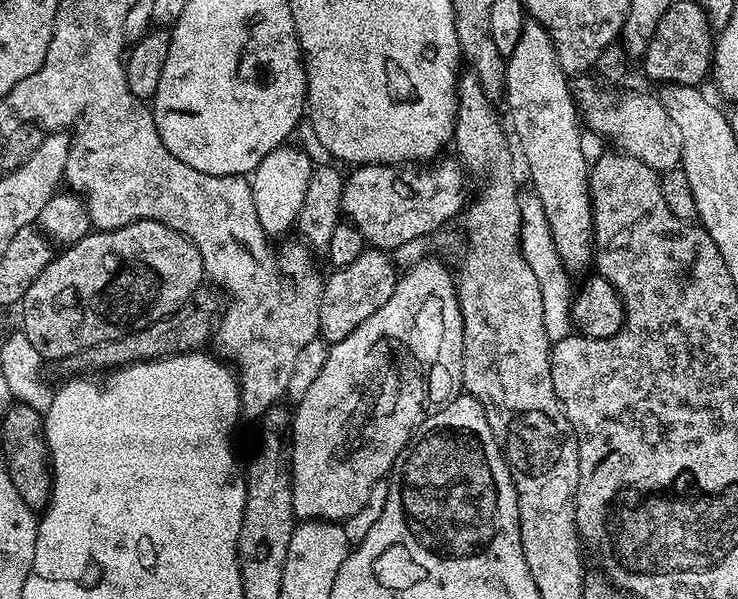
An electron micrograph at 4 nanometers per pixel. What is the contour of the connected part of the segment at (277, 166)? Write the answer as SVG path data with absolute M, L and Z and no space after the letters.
M285 142L280 147L270 150L262 162L250 173L250 183L254 194L254 210L258 210L258 222L269 237L276 238L287 228L296 223L302 210L302 198L306 198L306 185L310 183L310 174L314 161L300 148L291 148L291 143Z

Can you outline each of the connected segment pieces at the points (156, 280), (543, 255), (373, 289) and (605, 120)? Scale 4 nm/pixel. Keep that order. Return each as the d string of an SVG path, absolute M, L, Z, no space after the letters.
M133 220L131 224L109 232L93 230L86 238L67 245L61 252L64 252L61 256L60 253L53 255L46 270L38 274L34 286L26 290L22 301L22 331L48 362L65 360L91 344L113 340L135 328L145 328L151 320L174 314L206 280L198 246L178 230L153 220Z
M534 194L521 199L520 213L520 250L523 252L530 270L534 270L534 278L538 278L538 286L542 286L542 322L546 322L548 339L555 342L566 340L573 335L572 326L572 295L574 286L568 282L570 273L564 267L562 258L554 246L554 238L550 226L546 222L546 214L542 210L542 202Z
M368 246L356 261L350 262L350 266L337 268L331 274L333 276L329 280L327 277L320 289L319 335L329 345L334 345L354 334L354 330L374 314L374 310L380 309L390 299L390 294L394 294L398 269L387 251Z
M592 84L575 85L574 99L583 123L587 127L589 124L598 135L616 140L615 147L619 151L646 162L646 166L654 171L663 174L675 169L680 163L680 137L676 135L676 127L659 99L644 92L616 92L620 90L597 87Z

